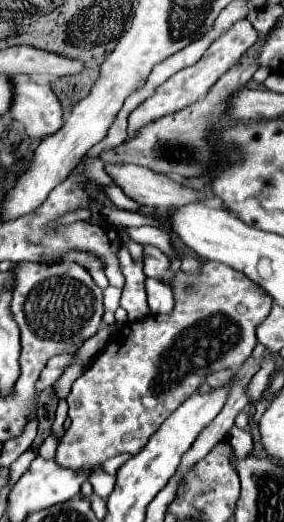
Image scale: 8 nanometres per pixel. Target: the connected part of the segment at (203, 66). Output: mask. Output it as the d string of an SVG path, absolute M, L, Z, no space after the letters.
M248 19L236 21L220 39L216 39L216 41L208 47L208 51L204 53L204 57L202 57L196 65L184 67L182 71L174 73L168 81L164 81L164 83L154 91L152 97L148 97L144 103L140 103L140 105L130 113L130 117L128 117L128 137L126 137L126 141L134 139L134 137L138 135L138 131L140 131L144 125L148 125L148 123L160 119L162 115L170 115L170 113L174 113L174 111L178 111L178 109L188 107L190 103L196 103L198 99L204 99L206 93L210 91L210 87L220 79L220 75L224 75L234 63L238 63L238 59L258 41L258 37L260 37L260 33L250 25Z

